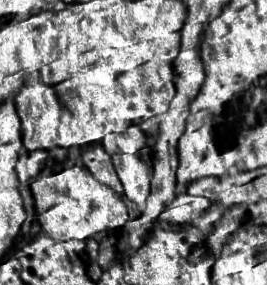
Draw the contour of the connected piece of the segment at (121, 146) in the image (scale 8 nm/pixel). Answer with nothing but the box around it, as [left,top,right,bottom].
[102,124,148,154]

